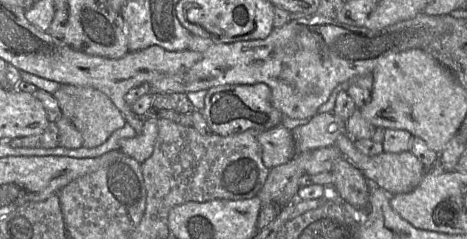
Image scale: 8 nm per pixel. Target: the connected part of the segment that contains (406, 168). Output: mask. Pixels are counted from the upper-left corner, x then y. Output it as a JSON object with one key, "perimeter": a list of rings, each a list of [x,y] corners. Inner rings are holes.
{"perimeter":[[[343,134],[336,139],[335,146],[341,152],[342,157],[345,157],[358,168],[371,185],[383,189],[389,196],[414,190],[427,170],[422,162],[410,151],[401,153],[383,152],[379,155],[368,156],[356,149],[353,141],[347,134]]]}

